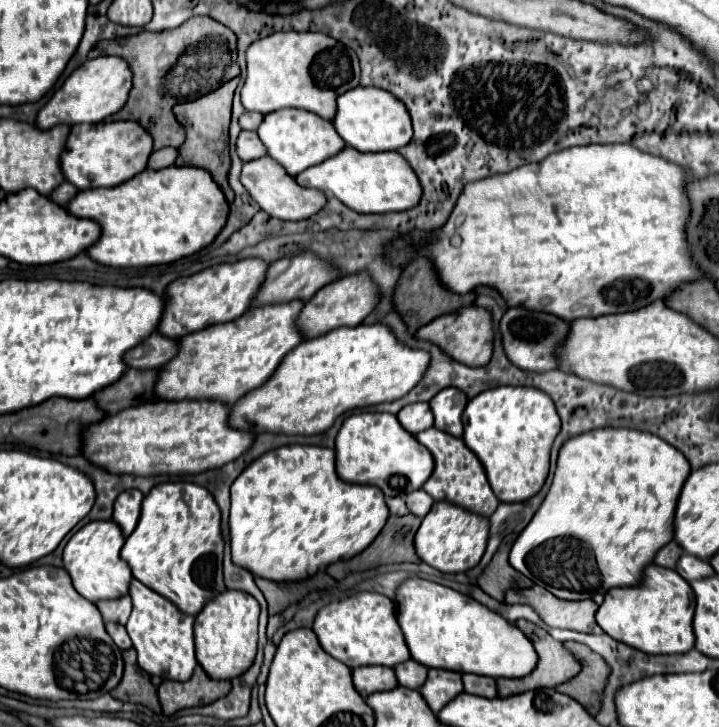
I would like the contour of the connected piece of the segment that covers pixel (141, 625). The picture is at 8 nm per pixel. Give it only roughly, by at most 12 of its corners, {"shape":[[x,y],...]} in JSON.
{"shape":[[135,578],[127,634],[151,676],[189,680],[193,618]]}

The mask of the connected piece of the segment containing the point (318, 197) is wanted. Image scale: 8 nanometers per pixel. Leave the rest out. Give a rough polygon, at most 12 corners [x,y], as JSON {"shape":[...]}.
{"shape":[[273,158],[245,162],[241,184],[263,212],[305,220],[325,196]]}

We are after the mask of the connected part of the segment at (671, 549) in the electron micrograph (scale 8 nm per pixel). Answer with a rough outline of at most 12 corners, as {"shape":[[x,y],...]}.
{"shape":[[671,540],[663,546],[655,564],[665,568],[675,568],[683,548]]}

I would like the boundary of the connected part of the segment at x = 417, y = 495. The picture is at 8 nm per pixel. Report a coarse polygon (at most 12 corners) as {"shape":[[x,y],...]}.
{"shape":[[425,490],[407,494],[411,514],[423,518],[433,506]]}

